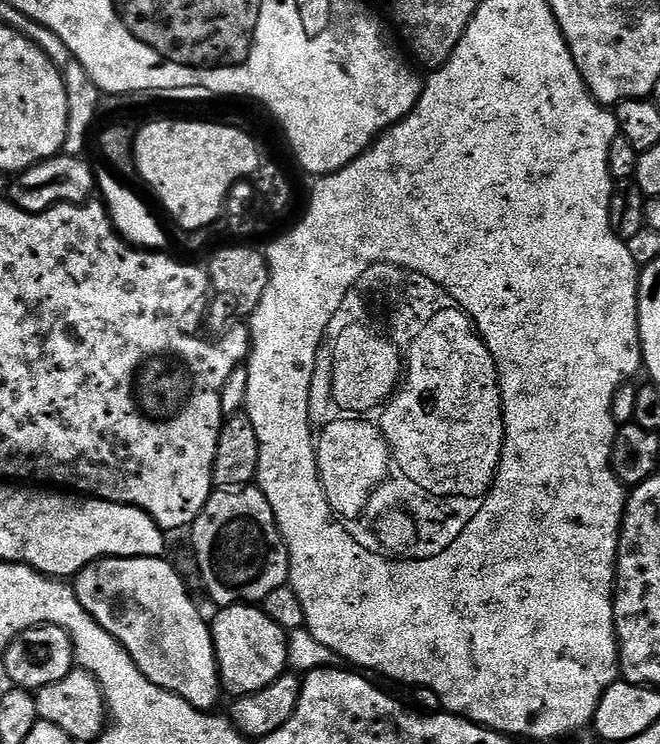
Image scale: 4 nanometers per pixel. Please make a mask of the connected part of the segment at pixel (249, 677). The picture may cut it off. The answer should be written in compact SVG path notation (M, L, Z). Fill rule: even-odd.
M229 604L221 607L216 617L211 617L212 641L216 647L216 661L220 667L223 687L236 692L237 697L270 686L289 671L289 633L265 614L263 607L251 604Z

